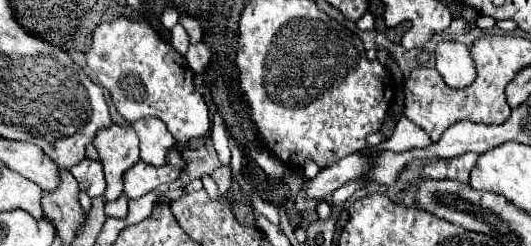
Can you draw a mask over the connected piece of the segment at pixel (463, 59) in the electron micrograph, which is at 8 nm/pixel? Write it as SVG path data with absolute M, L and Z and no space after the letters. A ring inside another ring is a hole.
M439 42L437 44L437 72L443 76L445 84L449 84L451 88L469 86L477 76L469 46L459 42Z

